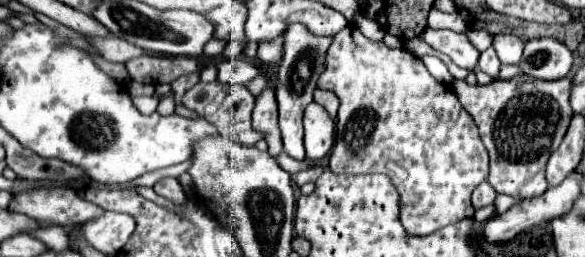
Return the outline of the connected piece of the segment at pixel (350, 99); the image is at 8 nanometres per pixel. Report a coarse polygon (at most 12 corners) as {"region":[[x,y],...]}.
{"region":[[335,34],[335,174],[393,176],[415,236],[471,218],[489,154],[405,48]]}

